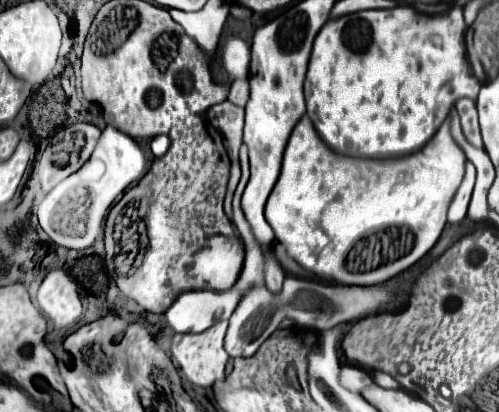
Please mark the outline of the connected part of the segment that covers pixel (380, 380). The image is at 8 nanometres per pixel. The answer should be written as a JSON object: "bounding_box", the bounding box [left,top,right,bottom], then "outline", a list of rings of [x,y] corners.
{"bounding_box":[372,371,402,389],"outline":[[[382,371],[372,373],[372,377],[374,377],[374,383],[380,385],[380,387],[384,387],[384,389],[402,389],[396,379],[392,379],[390,375],[386,375],[386,373],[382,373]]]}

